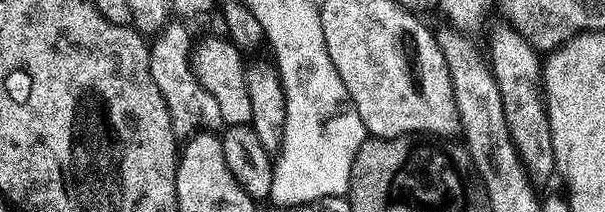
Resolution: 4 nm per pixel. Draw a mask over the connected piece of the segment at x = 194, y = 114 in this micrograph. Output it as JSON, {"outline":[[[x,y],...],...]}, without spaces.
{"outline":[[[181,20],[170,21],[156,41],[152,43],[151,61],[155,84],[159,84],[159,92],[163,92],[163,100],[167,100],[167,108],[171,112],[173,129],[178,135],[189,136],[200,127],[197,125],[204,120],[205,114],[219,115],[219,104],[215,96],[211,96],[211,92],[203,88],[203,84],[197,79],[193,59],[195,42],[193,44],[193,38],[184,24],[186,23]]]}

